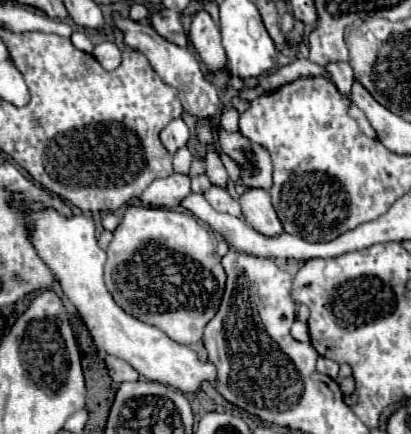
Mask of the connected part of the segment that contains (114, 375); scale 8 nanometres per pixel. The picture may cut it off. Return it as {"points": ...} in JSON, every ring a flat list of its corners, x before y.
{"points":[[107,355,105,357,105,365,109,369,109,375,113,381,117,383,123,383,123,381,137,381,139,379,139,373,123,359,117,359,117,357,111,357]]}

